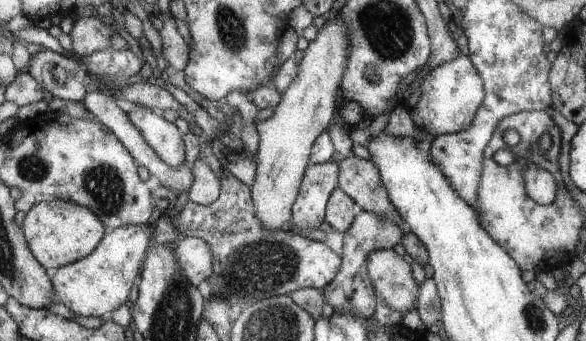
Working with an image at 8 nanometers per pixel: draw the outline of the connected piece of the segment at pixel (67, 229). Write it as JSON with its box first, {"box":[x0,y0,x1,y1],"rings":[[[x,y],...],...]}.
{"box":[21,199,104,271],"rings":[[[61,199],[43,201],[30,208],[21,230],[33,256],[48,271],[88,257],[104,239],[104,222],[96,213],[72,201]]]}

